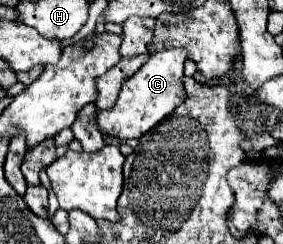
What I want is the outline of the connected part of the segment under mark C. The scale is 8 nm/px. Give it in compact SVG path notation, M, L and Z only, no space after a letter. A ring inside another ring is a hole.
M185 49L149 53L147 63L123 83L115 107L111 111L97 113L97 123L99 123L101 133L113 135L117 139L139 139L149 129L153 129L161 119L173 113L173 109L179 107L187 99L187 93L183 87L183 63L185 61L187 61Z

